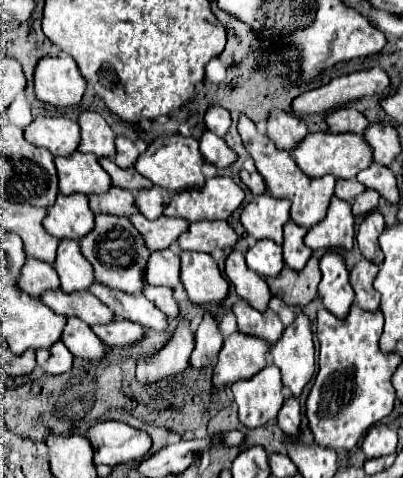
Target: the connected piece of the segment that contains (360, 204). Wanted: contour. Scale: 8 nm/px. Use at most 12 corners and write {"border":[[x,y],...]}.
{"border":[[366,189],[352,205],[354,217],[378,209],[380,195]]}

